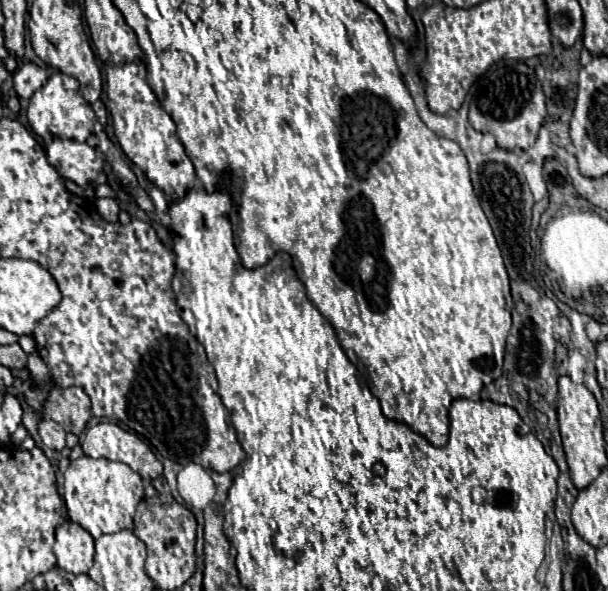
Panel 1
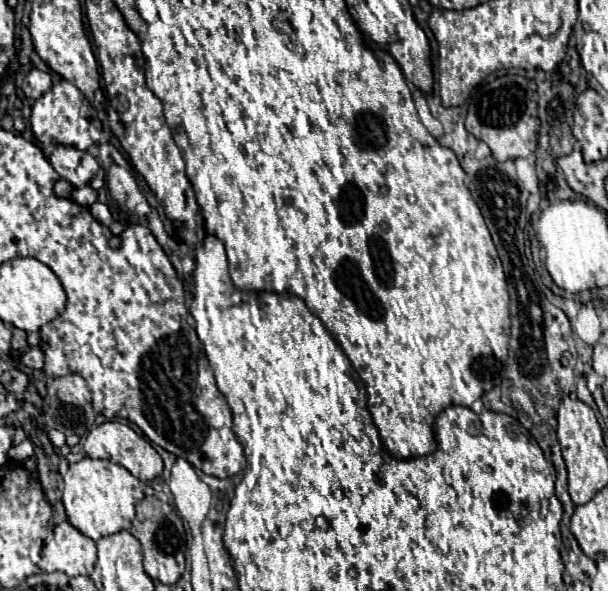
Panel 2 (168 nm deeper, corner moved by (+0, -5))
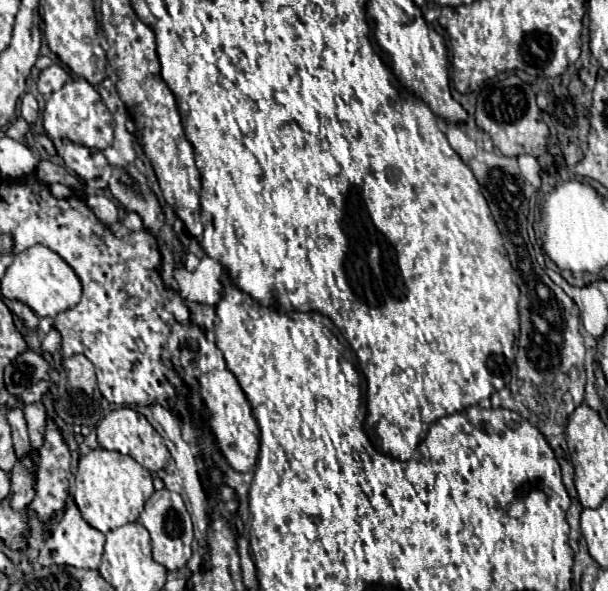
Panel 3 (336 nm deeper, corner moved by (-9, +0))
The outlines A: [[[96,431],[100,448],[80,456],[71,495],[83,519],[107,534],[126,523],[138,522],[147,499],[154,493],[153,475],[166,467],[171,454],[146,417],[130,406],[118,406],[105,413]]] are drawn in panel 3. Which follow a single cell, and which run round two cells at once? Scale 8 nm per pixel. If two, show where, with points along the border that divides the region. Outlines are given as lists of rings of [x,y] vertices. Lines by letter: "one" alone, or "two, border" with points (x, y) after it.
A: two, border (100, 448), (115, 450), (131, 456), (153, 474)

